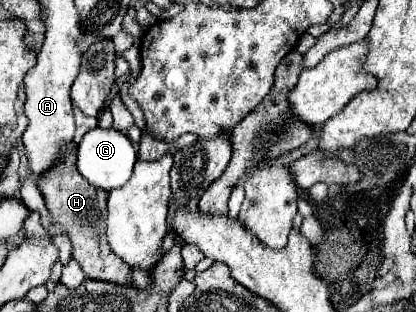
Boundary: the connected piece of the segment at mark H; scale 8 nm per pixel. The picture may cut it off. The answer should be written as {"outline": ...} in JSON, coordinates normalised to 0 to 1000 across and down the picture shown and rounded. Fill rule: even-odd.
{"outline":[[[180,474],[156,500],[156,513],[127,532],[99,564],[99,622],[113,647],[113,673],[137,718],[151,724],[156,750],[175,782],[175,827],[195,846],[200,872],[219,897],[252,897],[286,917],[315,910],[315,859],[300,853],[267,801],[252,769],[252,705],[257,705],[257,615],[219,596],[180,538]]]}

